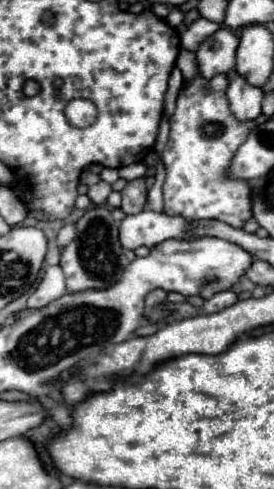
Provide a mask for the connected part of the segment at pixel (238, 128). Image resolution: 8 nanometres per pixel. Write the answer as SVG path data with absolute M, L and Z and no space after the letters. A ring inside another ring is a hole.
M196 72L192 82L180 90L176 110L170 118L170 138L160 154L160 160L166 168L162 188L164 212L170 216L178 214L188 220L216 218L234 228L242 228L244 222L252 218L250 184L226 178L226 168L238 146L248 138L250 126L232 116L226 100L228 84L228 74L204 78L200 72Z

